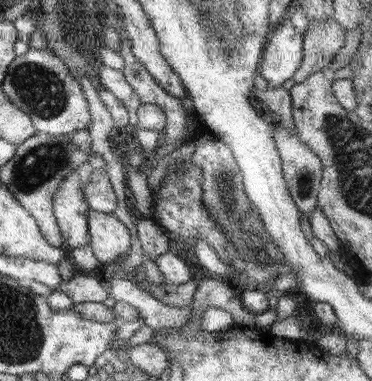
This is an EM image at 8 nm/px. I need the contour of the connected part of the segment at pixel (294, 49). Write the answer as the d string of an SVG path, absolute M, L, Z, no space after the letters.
M288 17L272 28L264 45L259 72L272 89L293 78L303 62L304 35L290 23Z

